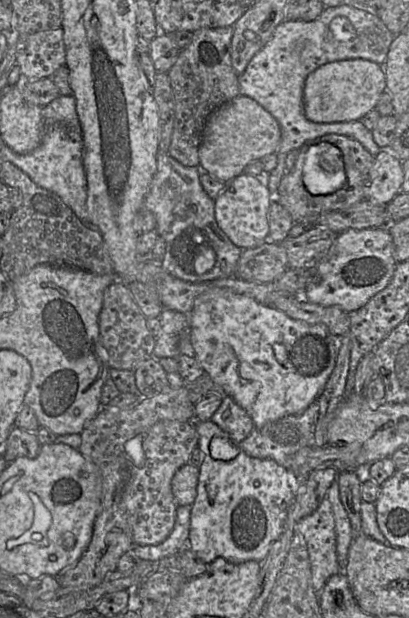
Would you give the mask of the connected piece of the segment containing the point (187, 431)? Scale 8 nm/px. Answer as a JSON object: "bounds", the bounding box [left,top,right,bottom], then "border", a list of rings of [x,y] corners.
{"bounds":[122,420,198,545],"border":[[[162,420],[144,434],[142,447],[145,461],[141,467],[129,462],[129,481],[124,485],[122,502],[132,529],[134,545],[157,545],[171,533],[176,521],[178,504],[173,496],[171,481],[175,472],[188,464],[198,436],[193,422]]]}

